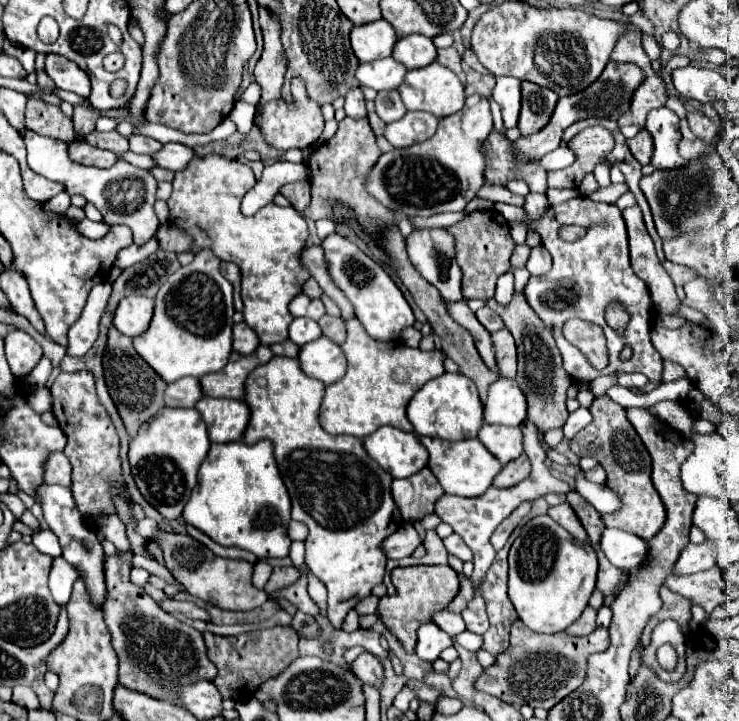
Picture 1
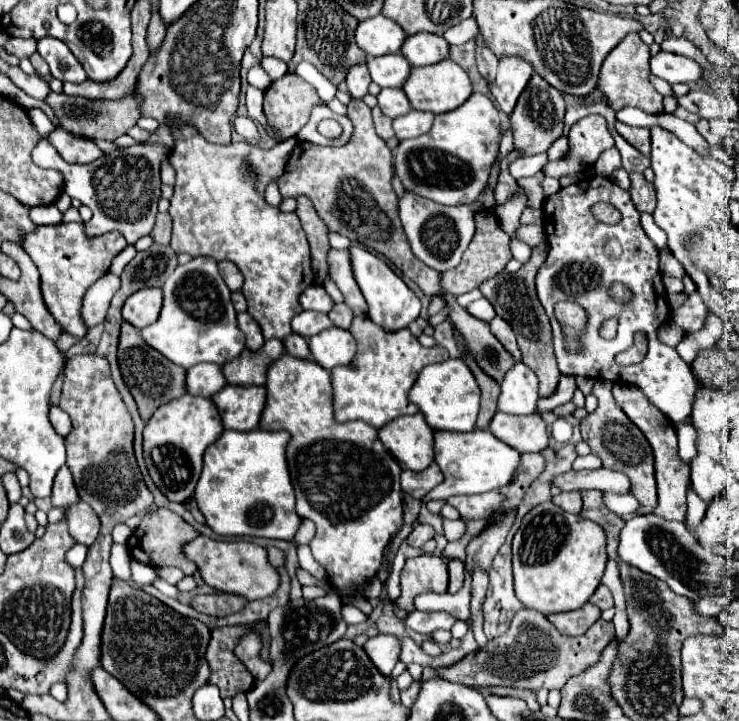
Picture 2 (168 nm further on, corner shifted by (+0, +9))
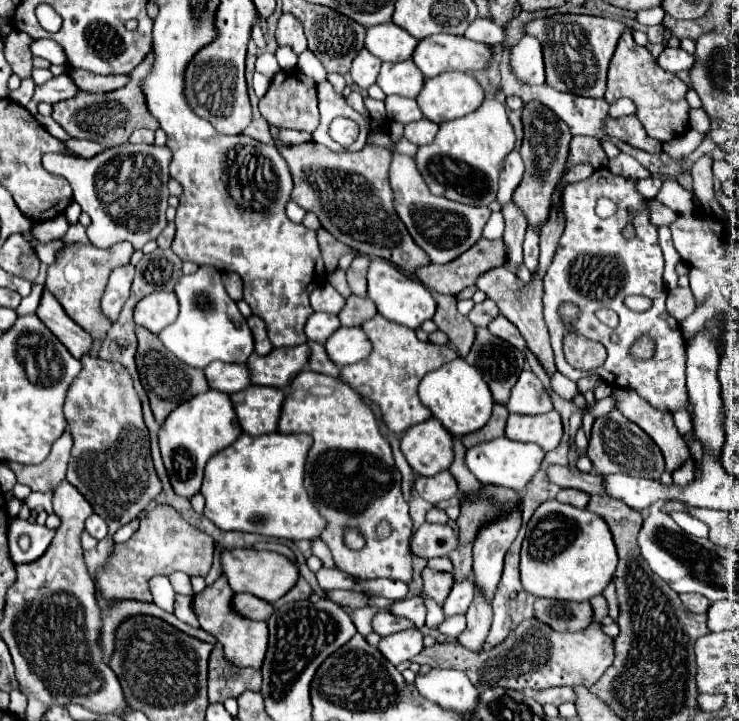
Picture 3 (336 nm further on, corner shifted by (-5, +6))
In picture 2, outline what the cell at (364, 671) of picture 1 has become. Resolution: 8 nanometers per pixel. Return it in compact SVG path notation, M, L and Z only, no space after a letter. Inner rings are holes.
M379 633L375 637L371 637L365 643L365 651L371 657L371 661L375 663L375 667L389 675L391 669L397 665L399 655L401 655L401 641L395 635L387 635L387 633Z

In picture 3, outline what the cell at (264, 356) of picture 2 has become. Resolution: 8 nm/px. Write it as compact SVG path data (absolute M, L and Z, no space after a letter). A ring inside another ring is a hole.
M292 346L292 348L274 348L266 356L252 354L246 362L250 370L250 382L256 386L286 386L294 374L298 374L308 362L308 346Z

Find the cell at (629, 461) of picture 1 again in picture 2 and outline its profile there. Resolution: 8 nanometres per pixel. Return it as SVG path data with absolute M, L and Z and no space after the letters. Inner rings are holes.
M605 379L595 381L593 395L599 399L599 405L597 405L597 409L593 413L589 413L581 421L583 441L603 461L603 467L613 469L613 471L621 471L621 473L625 473L631 479L631 493L641 503L641 509L639 509L637 515L653 513L653 509L657 505L657 485L655 485L655 469L653 469L653 451L651 451L651 445L645 439L645 435L639 431L639 427L633 421L627 419L627 415L617 407L617 403L613 403L611 385L613 383L605 381Z

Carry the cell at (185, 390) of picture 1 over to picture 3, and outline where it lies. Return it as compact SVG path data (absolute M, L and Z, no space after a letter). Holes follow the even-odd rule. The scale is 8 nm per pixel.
M212 362L204 370L208 386L218 392L240 392L250 384L248 370L244 364L224 364L224 362Z

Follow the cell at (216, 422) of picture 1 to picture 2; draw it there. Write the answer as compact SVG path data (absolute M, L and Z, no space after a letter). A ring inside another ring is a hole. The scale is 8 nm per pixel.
M225 385L211 399L223 417L225 429L249 431L259 427L259 419L267 401L267 389L257 385Z

